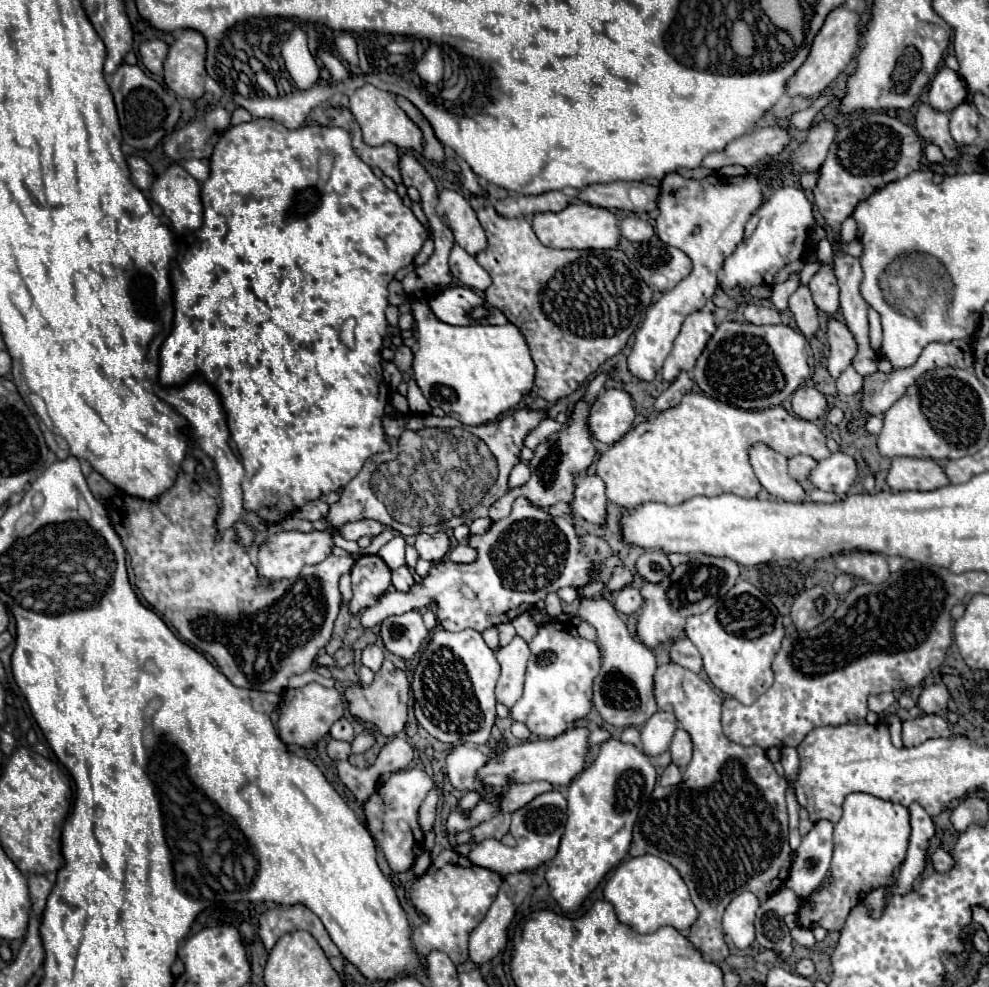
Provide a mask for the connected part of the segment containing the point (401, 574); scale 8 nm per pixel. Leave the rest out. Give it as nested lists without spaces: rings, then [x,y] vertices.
[[[401,566],[401,568],[393,570],[393,586],[397,590],[407,592],[413,584],[415,584],[415,580],[413,580],[413,572],[409,570],[409,566]]]

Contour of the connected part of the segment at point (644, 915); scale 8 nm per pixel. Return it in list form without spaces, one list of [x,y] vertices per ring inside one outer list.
[[[651,854],[623,860],[607,878],[603,896],[615,906],[617,918],[641,934],[655,932],[661,926],[687,930],[697,920],[697,910],[689,898],[683,878],[679,878],[679,872],[669,862]]]

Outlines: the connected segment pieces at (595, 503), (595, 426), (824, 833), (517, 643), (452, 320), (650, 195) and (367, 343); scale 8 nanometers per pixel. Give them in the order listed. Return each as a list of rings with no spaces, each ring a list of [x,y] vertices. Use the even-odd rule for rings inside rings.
[[[581,474],[575,484],[575,500],[571,502],[571,508],[583,520],[595,526],[605,526],[607,496],[603,480],[595,474]]]
[[[611,388],[599,394],[589,416],[593,438],[597,438],[603,444],[617,442],[623,434],[627,434],[627,430],[631,430],[633,422],[635,422],[633,398],[627,390],[619,388]]]
[[[819,820],[813,830],[803,836],[799,848],[793,854],[793,864],[789,870],[787,886],[801,898],[807,900],[817,888],[823,886],[829,874],[833,852],[833,824],[829,820]]]
[[[515,636],[507,646],[497,648],[495,656],[497,662],[501,664],[501,676],[497,680],[495,696],[501,704],[513,708],[513,704],[523,694],[523,676],[529,658],[529,646],[525,644],[523,638]]]
[[[453,286],[441,290],[429,300],[431,312],[445,324],[507,324],[507,318],[493,306],[489,306],[479,294],[467,286]]]
[[[611,182],[611,184],[589,184],[577,192],[581,202],[601,206],[601,208],[619,208],[629,212],[649,212],[657,204],[657,186],[645,182]]]
[[[255,118],[255,120],[251,120],[251,122],[243,122],[243,124],[237,124],[237,126],[227,128],[227,132],[225,132],[225,134],[219,138],[219,142],[215,144],[213,154],[211,154],[211,158],[209,158],[209,164],[211,164],[211,174],[209,174],[209,178],[201,184],[203,226],[197,230],[197,244],[191,246],[189,250],[185,250],[185,252],[177,258],[177,266],[173,266],[173,270],[171,270],[175,316],[173,316],[173,330],[171,330],[171,334],[167,336],[167,340],[165,340],[163,346],[161,346],[161,370],[159,370],[159,380],[163,382],[163,386],[173,386],[173,384],[183,384],[183,382],[187,382],[187,378],[191,378],[195,372],[199,372],[199,374],[219,392],[221,402],[223,402],[223,408],[227,410],[229,432],[231,432],[231,436],[233,436],[233,440],[235,440],[235,444],[237,444],[237,450],[239,450],[239,454],[241,454],[243,468],[245,468],[245,478],[243,478],[243,482],[241,482],[241,486],[243,486],[243,498],[245,498],[245,508],[257,512],[265,522],[279,522],[279,520],[283,520],[285,516],[289,516],[291,512],[295,512],[297,508],[305,506],[307,502],[317,500],[321,494],[341,490],[347,482],[351,482],[351,478],[355,478],[355,474],[361,470],[361,466],[365,464],[367,458],[371,458],[371,456],[377,454],[377,452],[387,452],[387,450],[391,448],[391,446],[389,446],[389,438],[387,438],[387,434],[385,434],[385,430],[383,430],[383,424],[381,424],[381,422],[383,422],[383,408],[385,408],[385,404],[387,404],[387,400],[389,400],[389,386],[385,384],[385,380],[383,380],[383,370],[381,370],[381,344],[383,344],[383,334],[385,334],[385,330],[387,330],[385,308],[389,306],[389,304],[387,304],[387,286],[389,286],[389,282],[393,280],[395,272],[401,270],[403,266],[409,266],[409,264],[415,260],[415,256],[421,252],[423,242],[425,242],[425,238],[427,238],[427,230],[425,230],[423,224],[415,218],[415,214],[411,212],[411,208],[401,202],[401,198],[397,196],[397,192],[389,190],[389,188],[373,174],[373,170],[355,154],[355,150],[353,150],[353,146],[351,146],[351,136],[349,136],[349,132],[347,132],[345,128],[329,128],[329,126],[313,124],[313,126],[301,126],[301,128],[297,128],[297,130],[287,130],[281,122],[275,122],[275,120],[271,120],[271,118]],[[323,154],[329,154],[329,156],[333,158],[333,168],[331,168],[331,172],[329,172],[327,182],[325,182],[321,188],[317,188],[317,184],[319,184],[319,158],[321,158]],[[349,316],[353,316],[353,318],[357,320],[357,342],[355,342],[353,348],[347,348],[347,346],[341,342],[341,338],[339,338],[341,326],[343,326],[343,322],[345,322]]]

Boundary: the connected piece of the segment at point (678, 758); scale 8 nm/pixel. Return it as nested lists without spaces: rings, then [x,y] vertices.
[[[681,726],[677,728],[669,750],[671,750],[671,756],[673,756],[673,764],[677,764],[679,768],[685,768],[691,762],[693,742],[691,742],[691,736]]]

